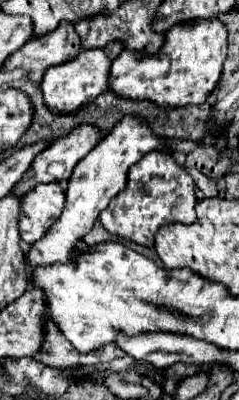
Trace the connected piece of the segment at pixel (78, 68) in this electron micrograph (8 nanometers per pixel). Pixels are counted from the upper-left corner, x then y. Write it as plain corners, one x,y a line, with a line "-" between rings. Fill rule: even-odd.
108,42
104,48
94,48
94,50
82,50
78,58
66,62
64,66
52,66
46,70
44,80
42,80
42,94
44,102
52,112
68,114
76,112
78,108
94,102
96,96
108,90
106,74
110,74
110,62
124,50
122,42

